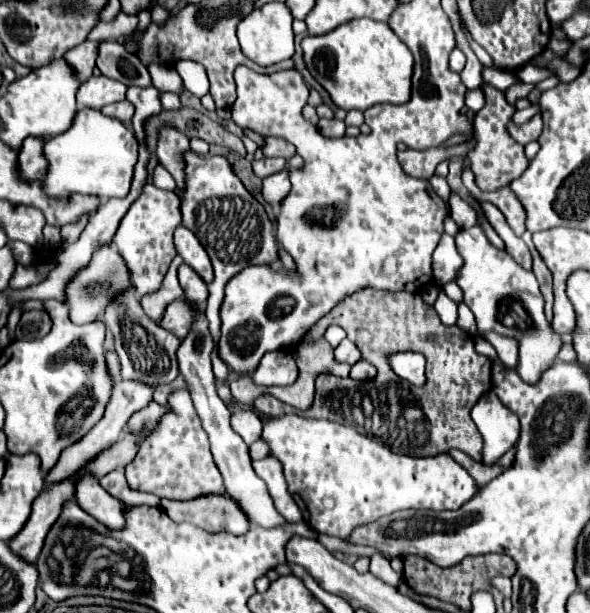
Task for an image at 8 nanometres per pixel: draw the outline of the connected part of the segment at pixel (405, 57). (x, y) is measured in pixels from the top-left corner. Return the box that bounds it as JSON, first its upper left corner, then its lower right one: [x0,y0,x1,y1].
[302,18,412,110]

